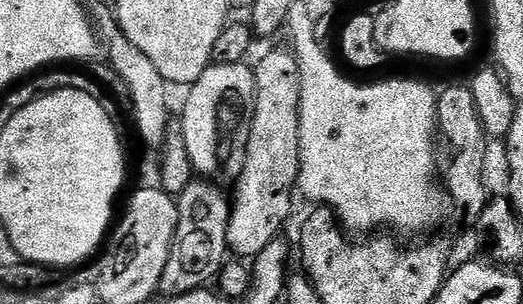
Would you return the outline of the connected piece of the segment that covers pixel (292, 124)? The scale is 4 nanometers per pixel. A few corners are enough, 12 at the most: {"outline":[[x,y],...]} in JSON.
{"outline":[[257,64],[246,166],[228,247],[255,258],[292,212],[300,179],[300,67]]}

